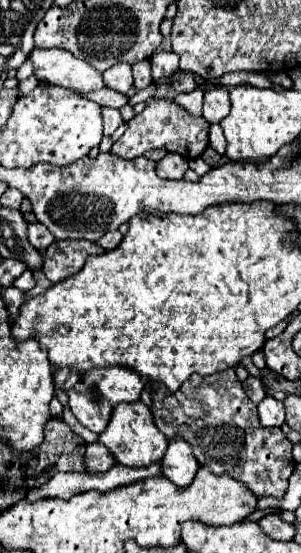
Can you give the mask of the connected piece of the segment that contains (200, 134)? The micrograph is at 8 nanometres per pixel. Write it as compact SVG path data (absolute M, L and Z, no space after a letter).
M152 99L142 113L132 117L128 123L126 133L114 141L112 153L122 159L136 159L142 157L150 149L166 149L172 153L178 153L188 159L196 159L202 155L202 151L208 147L208 123L204 117L194 117L186 113L182 107L178 107L170 99Z

